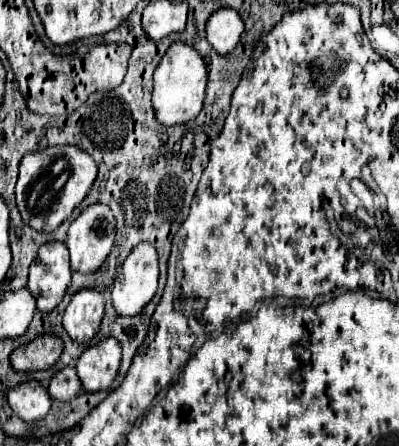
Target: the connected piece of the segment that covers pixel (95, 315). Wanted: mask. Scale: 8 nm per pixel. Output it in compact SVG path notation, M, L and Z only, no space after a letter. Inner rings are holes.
M96 288L78 290L66 312L64 312L64 328L76 342L90 342L100 328L104 316L106 298Z

